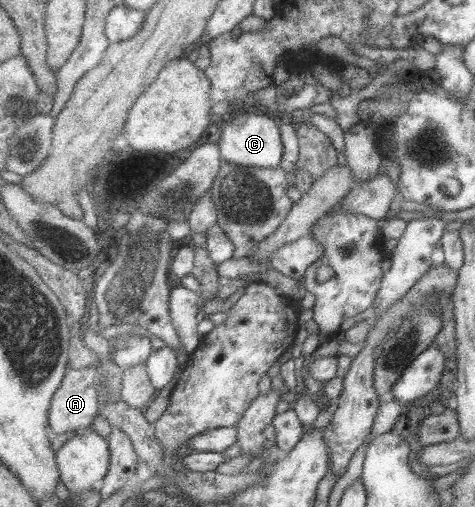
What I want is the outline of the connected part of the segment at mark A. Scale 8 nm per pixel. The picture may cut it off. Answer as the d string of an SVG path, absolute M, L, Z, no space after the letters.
M94 368L70 369L65 375L63 384L55 393L49 411L49 427L51 434L74 435L78 429L88 428L94 423L96 415L100 414L100 393L97 379L99 375Z

